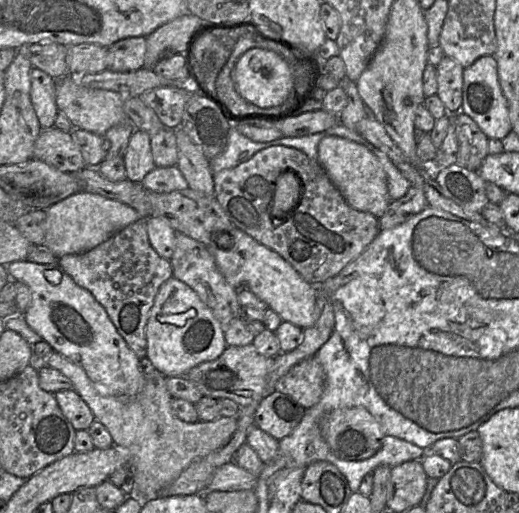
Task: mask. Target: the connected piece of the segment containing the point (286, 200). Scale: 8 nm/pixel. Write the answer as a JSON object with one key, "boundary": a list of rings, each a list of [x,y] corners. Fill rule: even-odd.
{"boundary":[[[285,171],[276,180],[275,191],[270,203],[270,214],[284,219],[299,203],[301,181],[294,171]]]}

